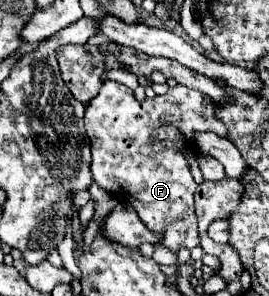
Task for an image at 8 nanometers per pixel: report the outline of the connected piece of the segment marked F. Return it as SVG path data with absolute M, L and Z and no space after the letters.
M107 80L99 90L99 94L85 106L85 130L91 140L91 154L93 154L91 172L95 182L109 194L113 196L117 194L121 202L135 208L135 212L141 216L141 222L151 232L161 234L161 244L171 252L179 252L181 248L193 250L195 246L199 246L197 218L193 212L193 194L197 190L197 182L189 172L181 148L183 146L191 148L189 140L193 140L195 132L213 130L223 138L227 136L227 128L213 116L213 108L215 108L213 100L181 84L177 84L163 96L139 102L133 90L113 80Z

